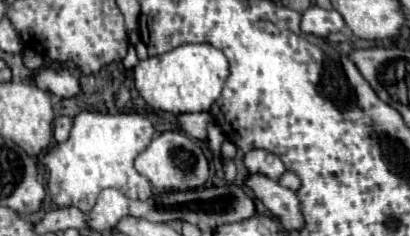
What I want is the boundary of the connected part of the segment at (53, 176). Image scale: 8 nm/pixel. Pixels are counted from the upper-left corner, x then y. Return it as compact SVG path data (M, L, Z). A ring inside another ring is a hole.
M82 110L74 118L70 138L48 150L42 160L50 172L48 190L52 200L58 206L76 206L84 212L92 210L104 188L116 188L132 200L148 200L152 194L150 182L136 172L134 158L148 146L154 134L152 122L139 113Z

